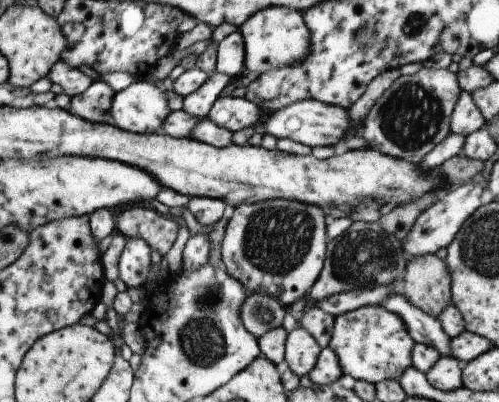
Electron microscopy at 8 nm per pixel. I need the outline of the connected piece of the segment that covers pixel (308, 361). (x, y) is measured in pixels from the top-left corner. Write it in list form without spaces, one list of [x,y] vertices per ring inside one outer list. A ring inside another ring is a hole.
[[[296,327],[286,337],[284,345],[284,360],[297,377],[308,375],[316,362],[320,347],[305,329]]]

